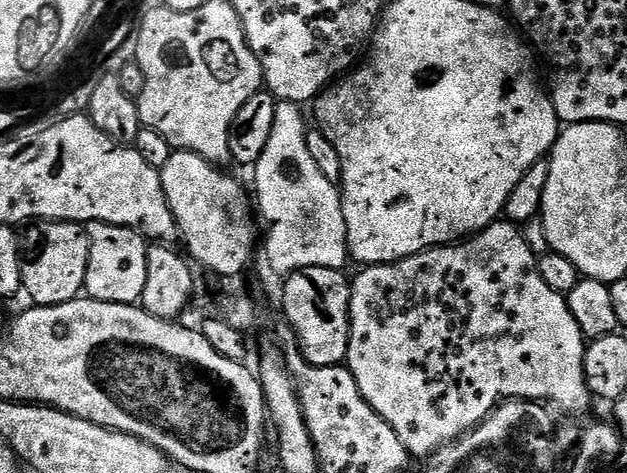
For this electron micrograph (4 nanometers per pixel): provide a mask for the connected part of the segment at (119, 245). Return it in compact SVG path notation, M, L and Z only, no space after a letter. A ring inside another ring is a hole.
M95 224L89 232L85 295L91 300L109 304L137 305L144 294L144 281L148 278L147 241L137 232L130 232L126 228L109 228L107 224Z

